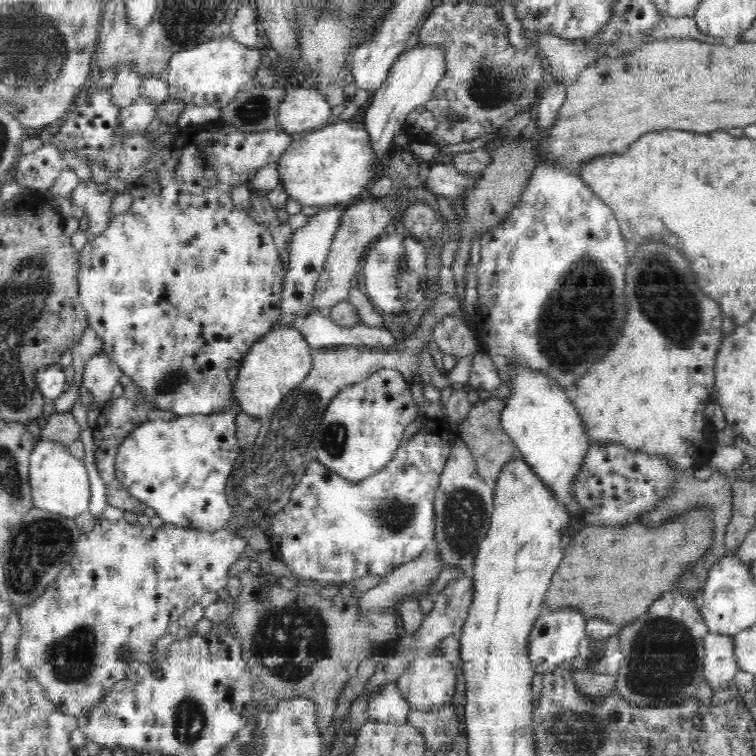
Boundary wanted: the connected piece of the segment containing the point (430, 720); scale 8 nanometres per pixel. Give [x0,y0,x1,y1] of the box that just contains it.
[407,704,460,751]

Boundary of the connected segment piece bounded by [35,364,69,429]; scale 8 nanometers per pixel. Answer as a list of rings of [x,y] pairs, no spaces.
[[[56,365],[41,367],[35,375],[35,381],[45,404],[42,408],[41,416],[37,417],[37,422],[41,429],[48,424],[49,417],[57,410],[53,404],[67,388],[69,374]]]

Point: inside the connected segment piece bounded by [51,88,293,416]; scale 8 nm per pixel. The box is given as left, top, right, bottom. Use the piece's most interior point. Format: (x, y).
(179, 332)

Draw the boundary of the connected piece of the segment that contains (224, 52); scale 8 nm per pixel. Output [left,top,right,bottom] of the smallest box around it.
[165,35,261,109]

